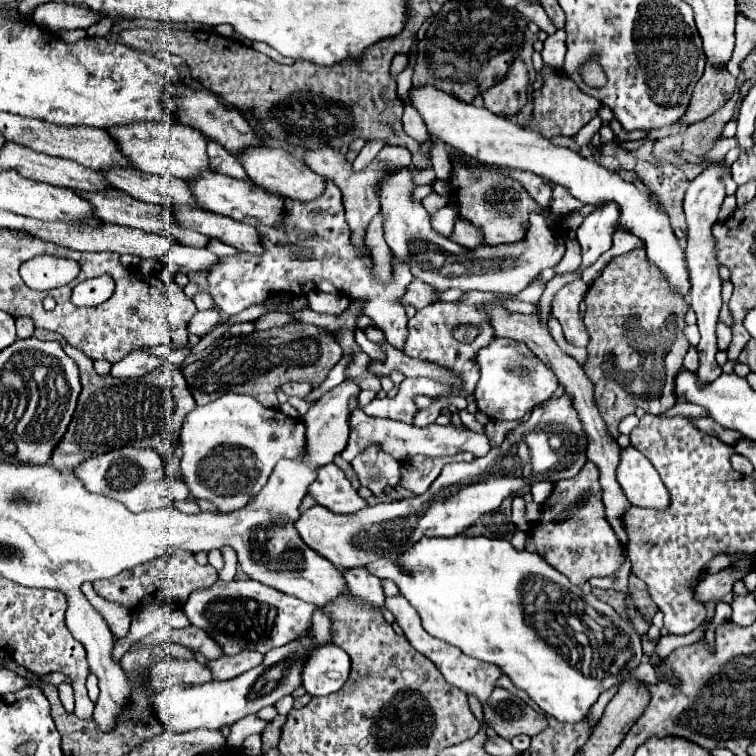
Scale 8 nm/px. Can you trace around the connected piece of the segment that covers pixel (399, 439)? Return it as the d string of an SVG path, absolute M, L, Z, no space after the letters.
M361 409L351 413L349 419L351 425L351 435L349 435L349 443L345 447L345 451L341 453L341 457L345 461L353 461L353 457L357 453L361 453L365 447L369 447L371 443L381 443L381 447L391 453L397 461L407 461L409 457L415 455L427 455L427 457L441 457L441 455L457 455L463 451L473 453L475 457L483 457L489 451L489 439L483 433L471 431L465 425L457 427L457 425L427 425L427 427L413 427L409 423L401 423L401 421L393 421L393 419L377 419L377 417L369 417L365 415Z

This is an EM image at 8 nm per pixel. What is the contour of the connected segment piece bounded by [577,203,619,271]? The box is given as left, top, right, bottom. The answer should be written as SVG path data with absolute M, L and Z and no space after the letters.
M607 203L593 211L577 231L577 241L581 245L581 271L591 267L601 253L611 247L611 235L617 231L619 209L615 203Z

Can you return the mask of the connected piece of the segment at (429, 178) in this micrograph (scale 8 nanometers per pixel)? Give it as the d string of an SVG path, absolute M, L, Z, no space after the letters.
M429 167L420 172L413 172L413 181L417 186L431 184L436 180L435 172L432 167Z

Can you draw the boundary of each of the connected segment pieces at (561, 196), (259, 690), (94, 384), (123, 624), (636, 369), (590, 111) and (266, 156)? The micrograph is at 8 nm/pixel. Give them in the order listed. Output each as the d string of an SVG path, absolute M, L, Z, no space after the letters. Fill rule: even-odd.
M557 185L553 187L553 207L551 207L551 213L555 213L557 217L565 217L567 213L571 213L571 211L575 211L579 207L583 207L583 203L581 201L577 203L577 199L571 197L571 193L567 193L565 187L557 187Z
M317 609L317 613L313 615L313 637L297 639L293 643L287 643L279 649L269 651L263 657L261 665L257 665L255 669L249 669L247 673L235 679L209 681L205 685L175 685L175 687L163 689L151 697L153 715L171 733L187 733L187 731L201 729L201 727L221 729L221 727L233 725L245 715L257 713L259 709L267 705L275 705L281 697L297 689L301 685L301 669L303 669L309 649L317 645L325 645L325 643L331 643L331 621L329 621L329 615L323 613L323 609ZM275 667L281 667L281 673L275 673L273 671Z
M65 343L63 351L79 365L83 391L79 395L73 421L63 441L53 451L51 463L59 471L73 471L77 465L81 465L81 461L87 461L89 457L129 445L137 449L149 447L159 451L163 463L167 465L179 441L181 423L187 417L187 413L193 411L193 397L187 389L181 369L163 363L143 377L117 379L111 375L97 375L93 369L93 361L73 345Z
M87 581L83 587L81 587L83 595L87 597L87 601L103 615L103 619L107 621L111 633L115 635L115 639L123 639L127 633L129 633L129 625L131 625L131 613L121 607L121 605L115 605L115 603L109 603L105 601L103 597L99 597L95 591L93 591L93 585Z
M633 249L615 257L603 269L601 277L589 287L585 295L585 305L585 327L591 337L587 345L589 359L585 365L585 373L595 383L595 403L601 411L601 417L605 419L611 435L617 439L617 423L623 417L635 413L637 407L645 409L645 413L661 415L677 403L677 397L673 397L673 379L683 369L681 363L689 349L689 341L683 335L683 317L689 309L689 303L669 291L669 285L665 283L661 273L645 259L643 249Z
M545 67L541 75L543 75L545 83L543 83L543 89L533 91L535 109L533 109L533 123L529 127L543 133L545 137L553 137L553 135L573 137L575 133L579 133L579 129L583 125L587 125L597 115L601 103L595 97L581 93L581 89L571 79L561 77L551 67Z
M253 147L247 149L243 155L239 155L247 175L251 177L251 181L255 181L257 185L275 191L287 199L293 201L315 201L317 197L321 197L321 193L325 191L325 179L317 173L313 173L303 161L299 161L297 157L293 157L291 153L283 151L283 149L269 149L269 147Z

